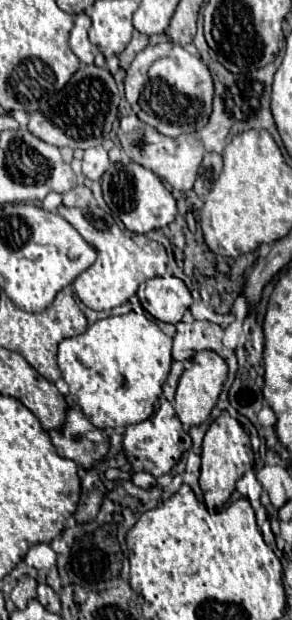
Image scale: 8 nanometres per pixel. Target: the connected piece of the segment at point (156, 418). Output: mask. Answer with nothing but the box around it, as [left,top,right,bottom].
[123,399,191,477]

